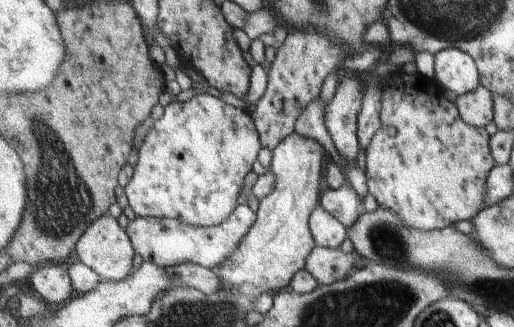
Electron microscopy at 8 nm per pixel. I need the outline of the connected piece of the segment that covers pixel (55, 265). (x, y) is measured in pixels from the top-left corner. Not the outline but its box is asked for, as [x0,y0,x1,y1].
[30,262,75,305]

